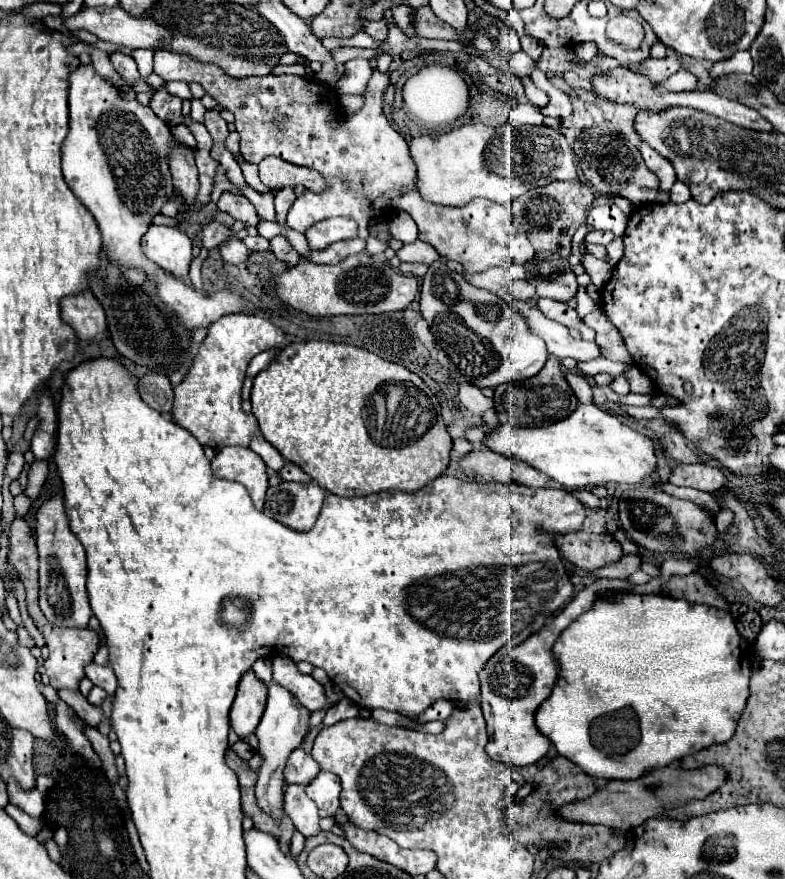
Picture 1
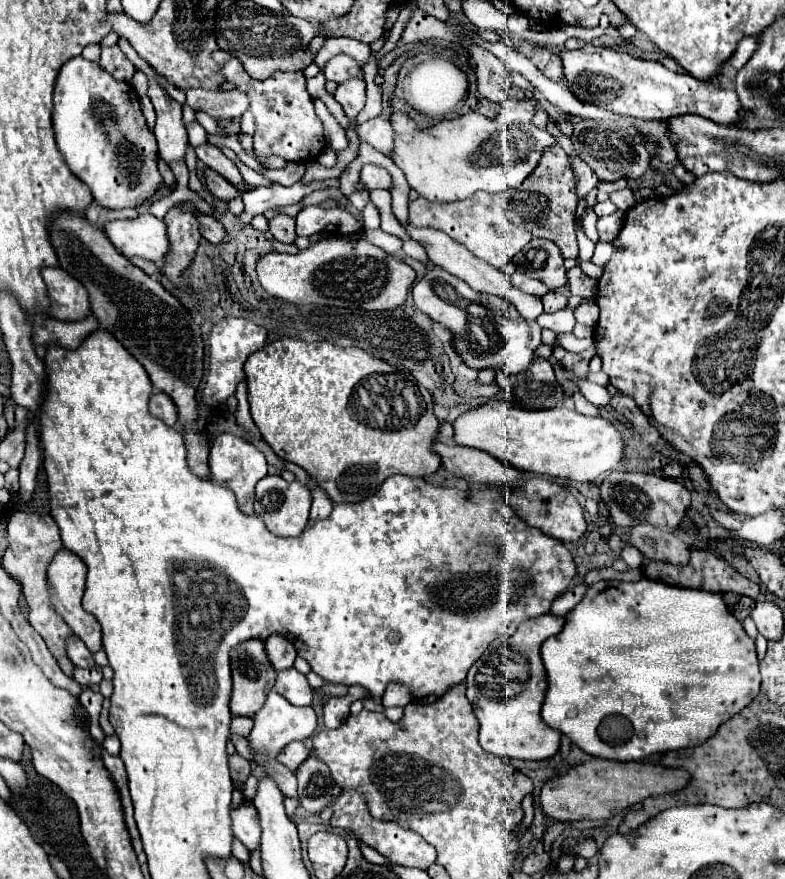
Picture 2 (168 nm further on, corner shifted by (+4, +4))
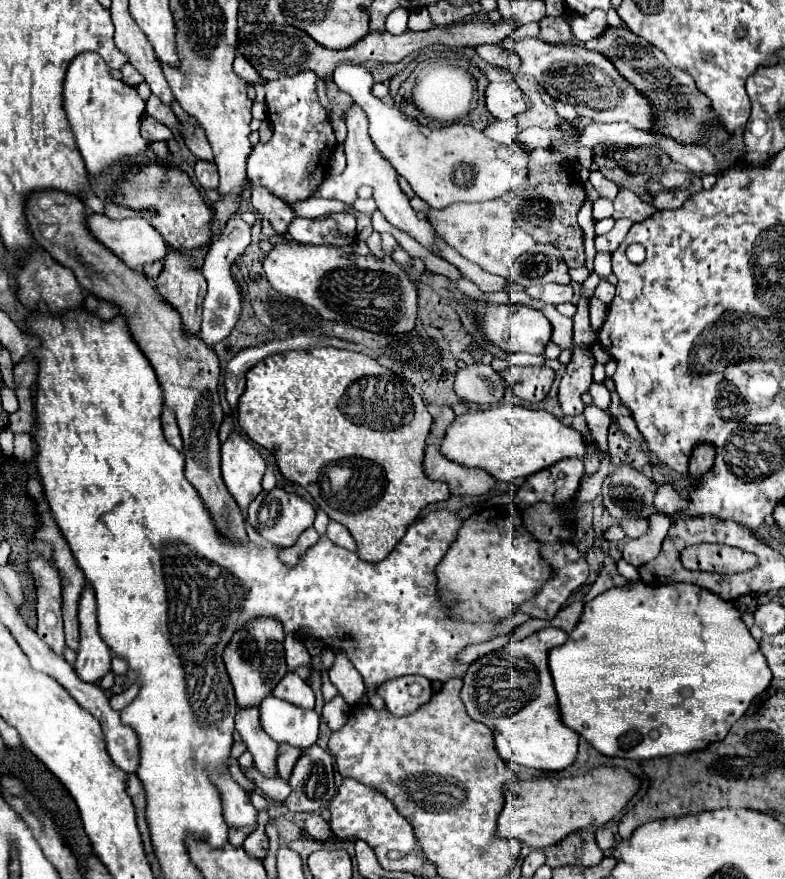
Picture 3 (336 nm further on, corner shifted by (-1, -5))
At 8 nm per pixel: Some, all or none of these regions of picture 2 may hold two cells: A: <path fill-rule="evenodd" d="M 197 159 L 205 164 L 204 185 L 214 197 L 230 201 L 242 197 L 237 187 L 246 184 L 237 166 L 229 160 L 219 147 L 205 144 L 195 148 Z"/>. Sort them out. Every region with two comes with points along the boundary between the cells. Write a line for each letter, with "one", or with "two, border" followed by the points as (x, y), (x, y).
A: two, border (205, 167), (214, 169), (228, 181), (238, 186)

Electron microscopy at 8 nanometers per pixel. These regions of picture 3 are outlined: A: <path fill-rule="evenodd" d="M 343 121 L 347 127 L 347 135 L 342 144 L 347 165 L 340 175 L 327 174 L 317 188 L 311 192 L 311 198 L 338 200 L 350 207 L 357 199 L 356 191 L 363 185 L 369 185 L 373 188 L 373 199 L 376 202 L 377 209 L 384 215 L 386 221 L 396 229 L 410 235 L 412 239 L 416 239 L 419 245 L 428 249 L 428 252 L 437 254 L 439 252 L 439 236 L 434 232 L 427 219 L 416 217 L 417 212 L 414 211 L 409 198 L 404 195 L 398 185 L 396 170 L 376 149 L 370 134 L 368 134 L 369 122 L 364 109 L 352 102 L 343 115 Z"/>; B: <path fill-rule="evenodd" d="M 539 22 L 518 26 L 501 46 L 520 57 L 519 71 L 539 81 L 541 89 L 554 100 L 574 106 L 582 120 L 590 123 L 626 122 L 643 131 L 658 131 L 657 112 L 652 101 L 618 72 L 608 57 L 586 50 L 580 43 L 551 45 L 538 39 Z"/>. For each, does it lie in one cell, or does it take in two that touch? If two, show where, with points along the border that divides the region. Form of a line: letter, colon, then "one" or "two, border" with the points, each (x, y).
A: one
B: two, border (510, 37), (515, 40), (522, 40), (531, 36), (536, 37)

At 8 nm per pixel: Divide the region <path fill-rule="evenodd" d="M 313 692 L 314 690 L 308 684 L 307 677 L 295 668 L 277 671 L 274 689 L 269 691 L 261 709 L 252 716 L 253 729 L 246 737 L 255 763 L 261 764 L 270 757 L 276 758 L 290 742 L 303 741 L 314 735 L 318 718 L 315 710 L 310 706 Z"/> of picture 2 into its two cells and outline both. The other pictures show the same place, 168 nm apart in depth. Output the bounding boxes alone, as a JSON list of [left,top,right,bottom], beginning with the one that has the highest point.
[[274,667,314,706],[246,689,318,764]]

